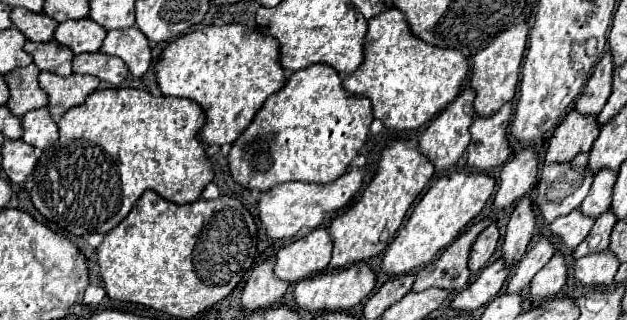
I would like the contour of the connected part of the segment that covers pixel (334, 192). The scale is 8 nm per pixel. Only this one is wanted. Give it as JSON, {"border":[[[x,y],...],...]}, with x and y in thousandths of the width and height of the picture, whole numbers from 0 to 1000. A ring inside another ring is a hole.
{"border":[[[560,525],[544,556],[525,575],[490,575],[490,569],[455,569],[413,613],[413,694],[423,706],[426,738],[435,750],[467,744],[480,713],[509,713],[528,675],[547,650],[553,650],[563,619],[573,606],[579,563],[585,550],[585,525]]]}

